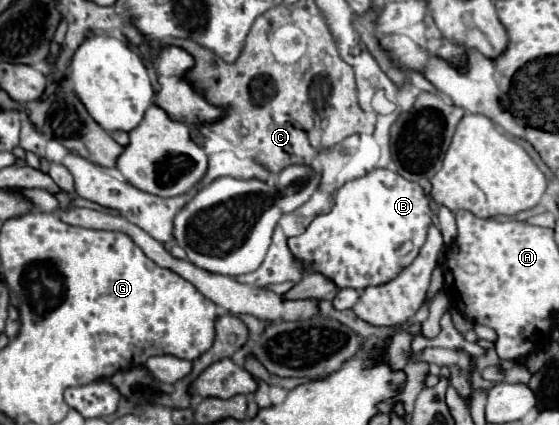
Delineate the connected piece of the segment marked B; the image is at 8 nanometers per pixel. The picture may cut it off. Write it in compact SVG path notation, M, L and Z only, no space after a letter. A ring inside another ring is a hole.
M376 169L338 189L332 211L316 217L302 235L288 239L288 245L298 259L312 263L314 271L334 279L340 289L366 289L386 283L416 259L430 223L430 199L422 187L390 169ZM404 245L408 249L402 253Z

